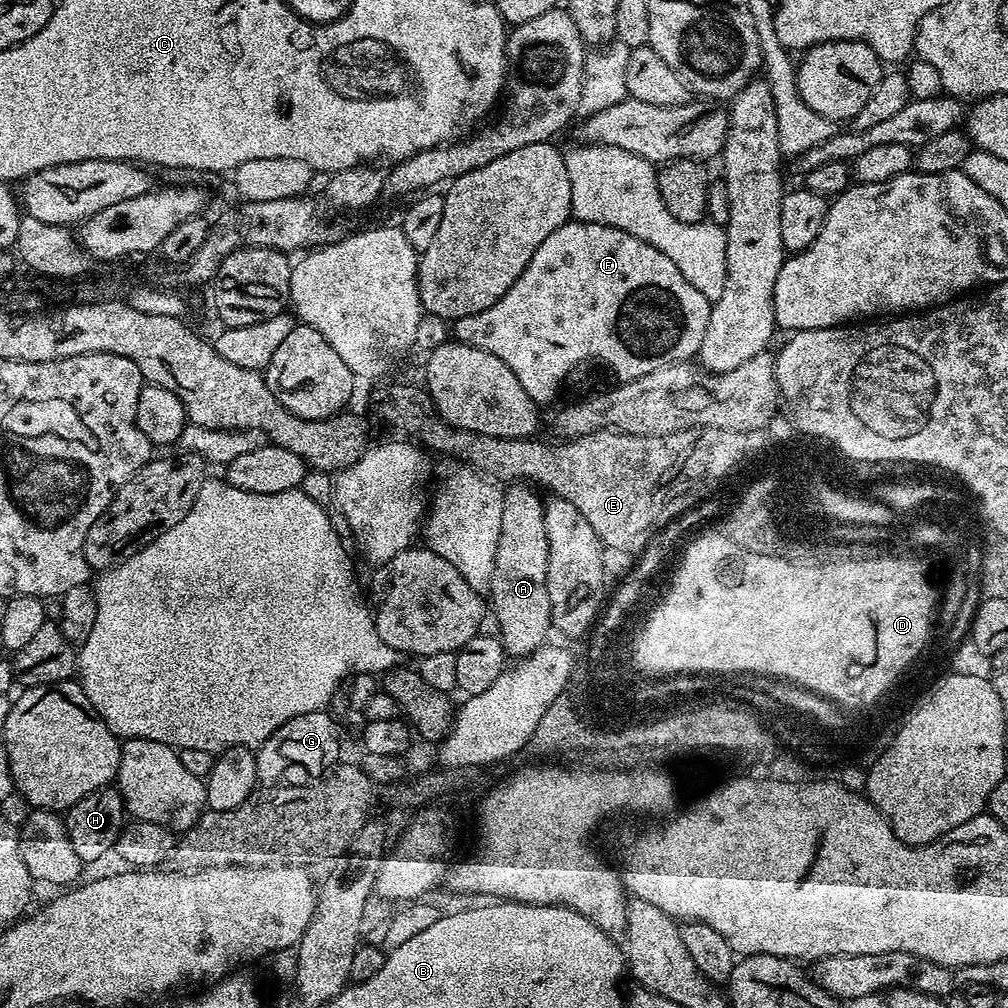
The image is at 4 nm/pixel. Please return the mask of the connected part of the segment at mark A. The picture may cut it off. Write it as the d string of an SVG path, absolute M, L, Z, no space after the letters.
M512 486L507 489L504 493L504 505L502 506L502 524L501 524L501 534L498 536L498 546L497 553L494 554L494 568L492 574L492 581L489 583L488 592L490 597L492 596L492 604L490 600L490 612L496 615L496 624L500 629L498 629L498 635L500 637L500 643L504 646L504 651L509 657L518 656L517 658L530 657L540 648L545 646L546 641L549 639L548 632L552 628L551 620L551 604L550 604L550 594L547 593L547 564L548 564L548 544L547 544L547 534L546 534L546 522L544 521L544 503L541 493L537 491L535 487L532 486Z

